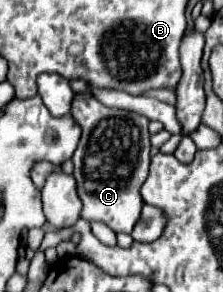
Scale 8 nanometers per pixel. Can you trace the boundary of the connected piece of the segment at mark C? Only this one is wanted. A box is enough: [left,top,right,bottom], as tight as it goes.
[71,92,149,234]

